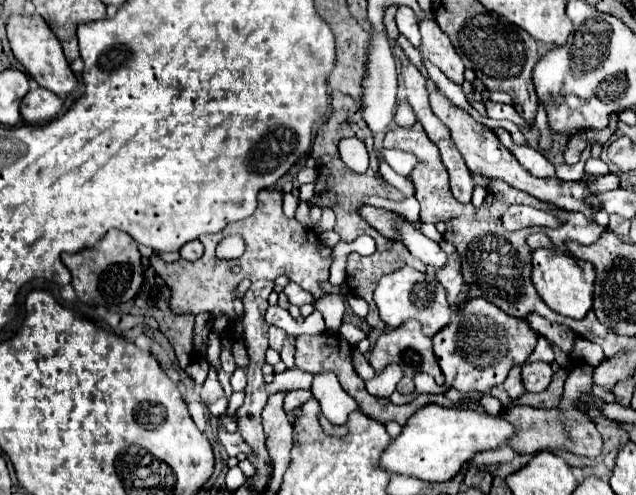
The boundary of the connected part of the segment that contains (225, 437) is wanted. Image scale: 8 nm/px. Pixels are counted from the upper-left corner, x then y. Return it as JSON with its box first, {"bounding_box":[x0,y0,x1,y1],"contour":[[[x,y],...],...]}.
{"bounding_box":[218,430,252,457],"contour":[[[222,430],[218,436],[229,457],[236,457],[239,453],[250,454],[252,452],[252,448],[244,442],[244,438],[238,432],[230,434],[230,432]]]}

